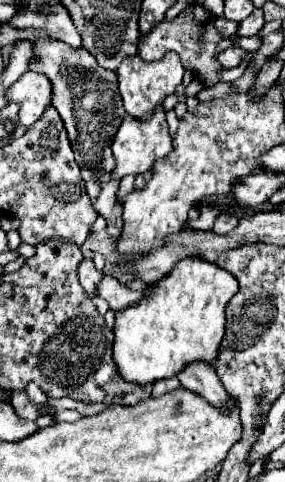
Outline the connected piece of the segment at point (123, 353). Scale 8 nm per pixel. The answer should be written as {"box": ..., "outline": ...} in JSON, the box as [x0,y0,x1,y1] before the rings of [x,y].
{"box":[114,257,238,385],"outline":[[[188,257],[174,265],[174,269],[156,283],[156,287],[136,305],[116,313],[114,325],[114,361],[120,377],[134,385],[148,385],[160,379],[176,377],[188,363],[202,361],[212,365],[218,359],[218,349],[226,331],[226,303],[238,293],[238,281],[214,263],[202,257]]]}

